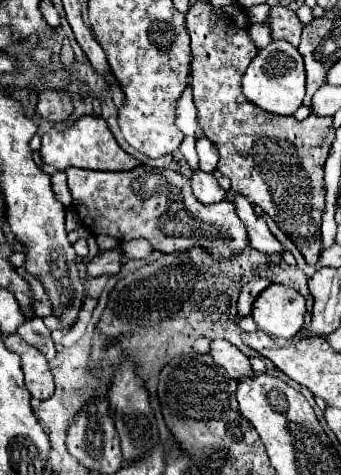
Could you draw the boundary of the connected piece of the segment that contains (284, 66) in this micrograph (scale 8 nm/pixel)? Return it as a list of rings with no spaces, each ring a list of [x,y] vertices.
[[[270,42],[262,48],[242,78],[242,94],[254,106],[278,116],[292,116],[306,94],[306,70],[300,52],[288,42]]]

